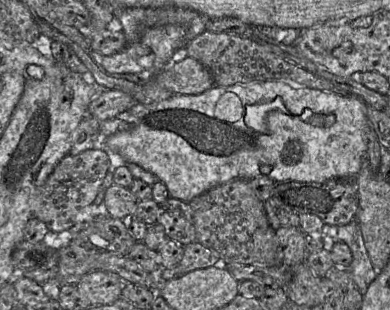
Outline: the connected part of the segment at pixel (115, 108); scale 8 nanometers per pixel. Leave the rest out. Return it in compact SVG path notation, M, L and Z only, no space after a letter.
M107 89L90 102L88 113L99 121L104 121L131 109L136 103L130 94Z

